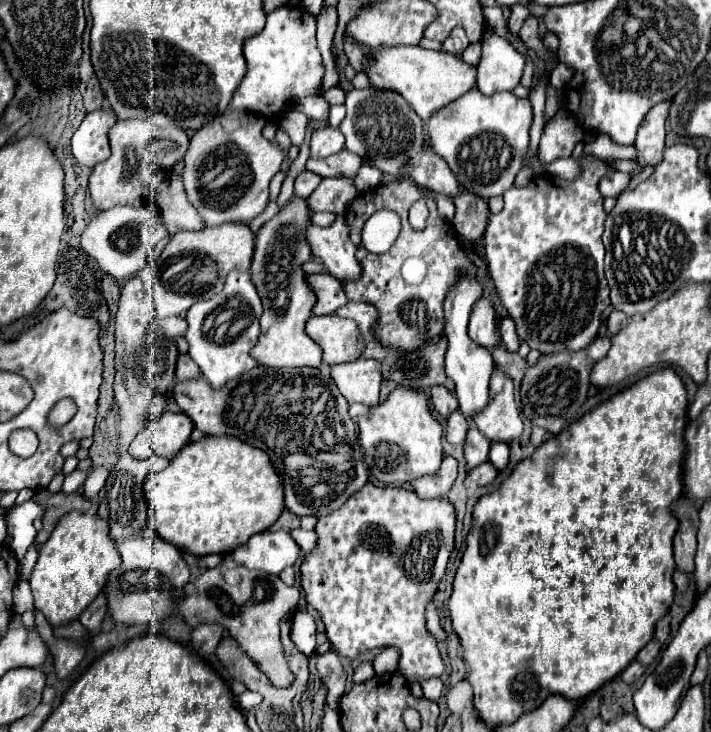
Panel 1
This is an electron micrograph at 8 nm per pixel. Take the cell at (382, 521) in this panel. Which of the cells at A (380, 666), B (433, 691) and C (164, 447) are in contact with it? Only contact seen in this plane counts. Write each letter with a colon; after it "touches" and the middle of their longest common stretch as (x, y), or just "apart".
A: touches (398, 649)
B: touches (429, 677)
C: apart

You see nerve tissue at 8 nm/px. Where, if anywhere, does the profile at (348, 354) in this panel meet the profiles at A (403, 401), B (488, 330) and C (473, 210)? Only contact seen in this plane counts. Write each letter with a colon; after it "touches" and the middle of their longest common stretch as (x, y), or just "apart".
A: apart
B: apart
C: apart

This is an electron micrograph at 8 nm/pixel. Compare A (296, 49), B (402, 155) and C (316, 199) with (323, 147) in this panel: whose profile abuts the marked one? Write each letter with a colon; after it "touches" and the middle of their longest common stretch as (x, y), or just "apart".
A: apart
B: touches (343, 136)
C: apart

